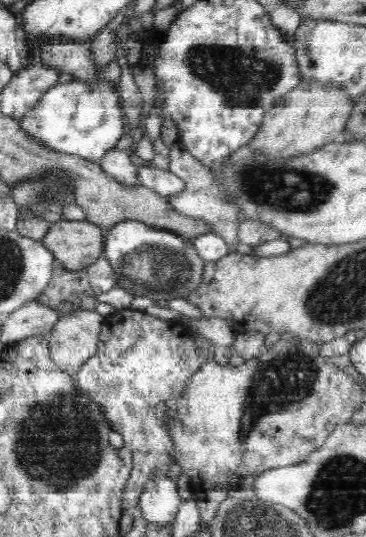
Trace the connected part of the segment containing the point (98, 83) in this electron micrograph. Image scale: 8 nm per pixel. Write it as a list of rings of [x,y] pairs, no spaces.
[[[104,77],[87,82],[77,79],[60,82],[37,100],[37,104],[18,121],[18,126],[54,151],[98,162],[123,136],[125,118],[121,101],[115,85]]]

